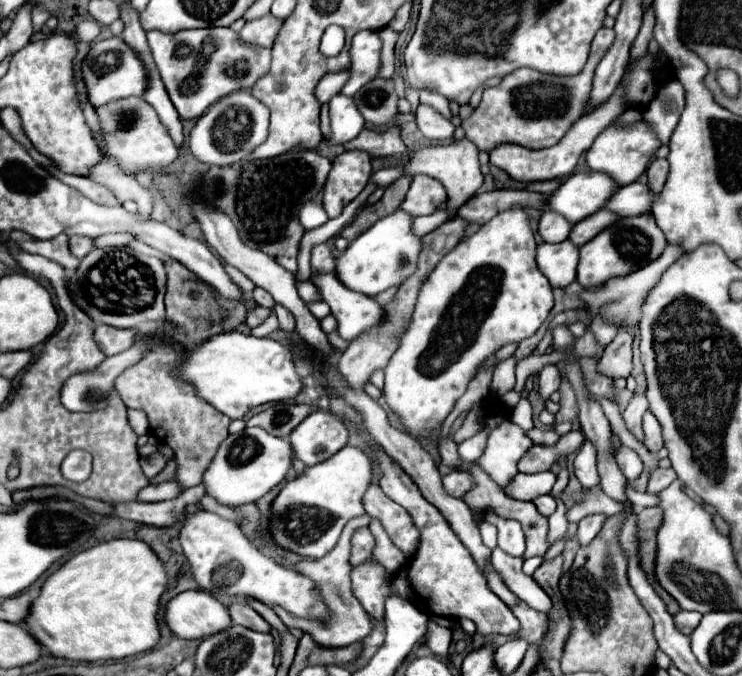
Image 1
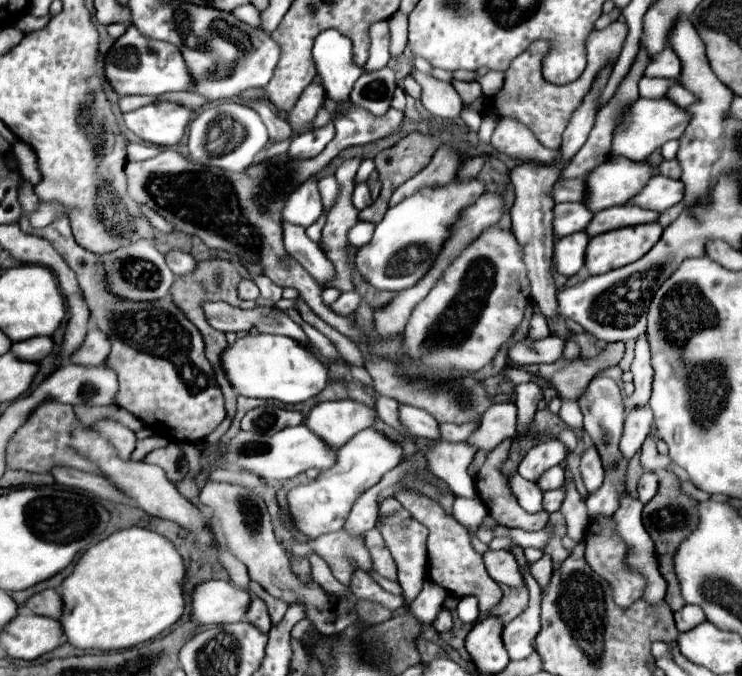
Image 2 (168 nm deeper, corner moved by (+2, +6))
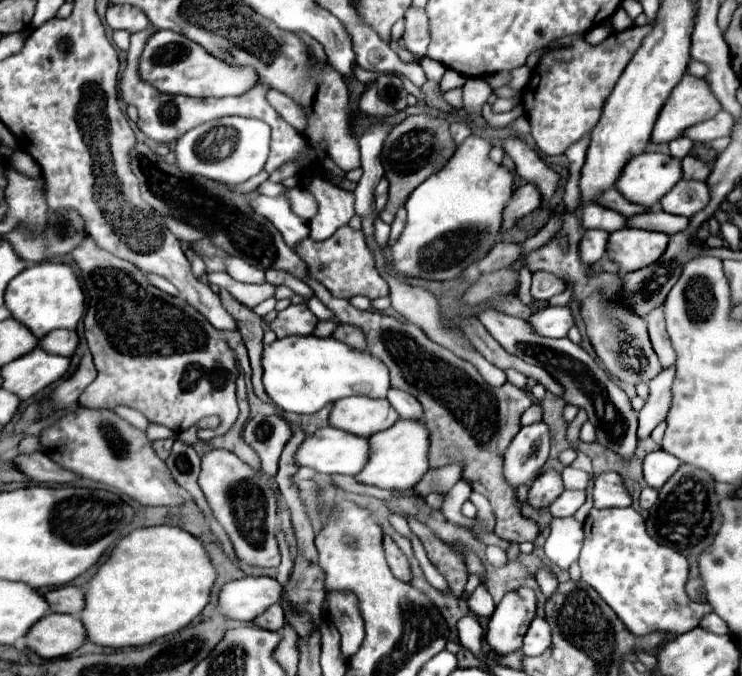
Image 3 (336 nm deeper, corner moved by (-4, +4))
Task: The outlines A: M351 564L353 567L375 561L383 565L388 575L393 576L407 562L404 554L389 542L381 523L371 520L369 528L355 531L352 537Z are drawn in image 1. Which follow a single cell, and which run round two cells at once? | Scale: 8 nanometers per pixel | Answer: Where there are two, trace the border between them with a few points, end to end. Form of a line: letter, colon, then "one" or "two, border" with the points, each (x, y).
A: two, border (369, 528), (375, 539), (372, 552), (374, 560)

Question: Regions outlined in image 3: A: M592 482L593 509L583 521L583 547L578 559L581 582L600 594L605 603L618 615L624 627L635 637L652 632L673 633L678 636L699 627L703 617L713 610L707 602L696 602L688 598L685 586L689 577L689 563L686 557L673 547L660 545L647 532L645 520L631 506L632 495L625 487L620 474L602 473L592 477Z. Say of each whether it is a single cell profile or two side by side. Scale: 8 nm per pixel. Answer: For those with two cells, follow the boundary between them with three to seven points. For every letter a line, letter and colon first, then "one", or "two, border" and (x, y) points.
A: two, border (630, 506), (611, 507), (593, 508)

